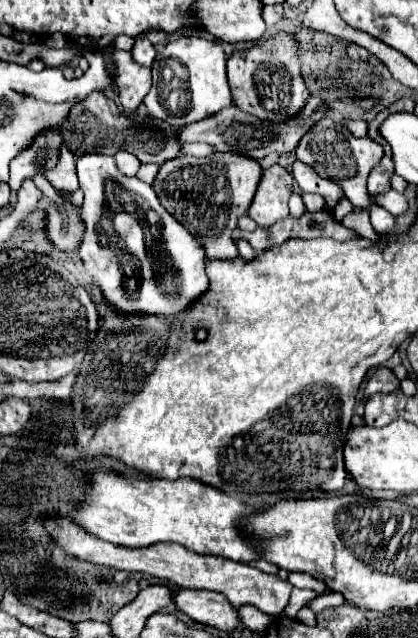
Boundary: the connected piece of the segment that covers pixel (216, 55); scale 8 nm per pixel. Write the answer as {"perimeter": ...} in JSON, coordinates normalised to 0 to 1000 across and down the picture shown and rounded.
{"perimeter":[[[452,56],[452,60],[428,60],[414,63],[404,69],[395,69],[380,82],[376,91],[361,103],[366,113],[366,135],[356,141],[356,147],[347,150],[347,169],[352,176],[385,188],[400,191],[409,197],[447,197],[457,191],[500,185],[505,179],[524,176],[529,169],[557,166],[557,154],[553,154],[553,141],[548,141],[548,129],[543,129],[543,110],[538,110],[538,82],[533,72],[495,56]]]}

